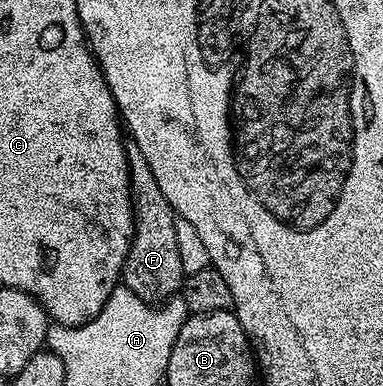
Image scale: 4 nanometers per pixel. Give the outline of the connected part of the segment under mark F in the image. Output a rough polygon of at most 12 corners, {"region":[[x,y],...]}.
{"region":[[126,142],[134,234],[121,281],[161,304],[184,281],[178,218]]}

